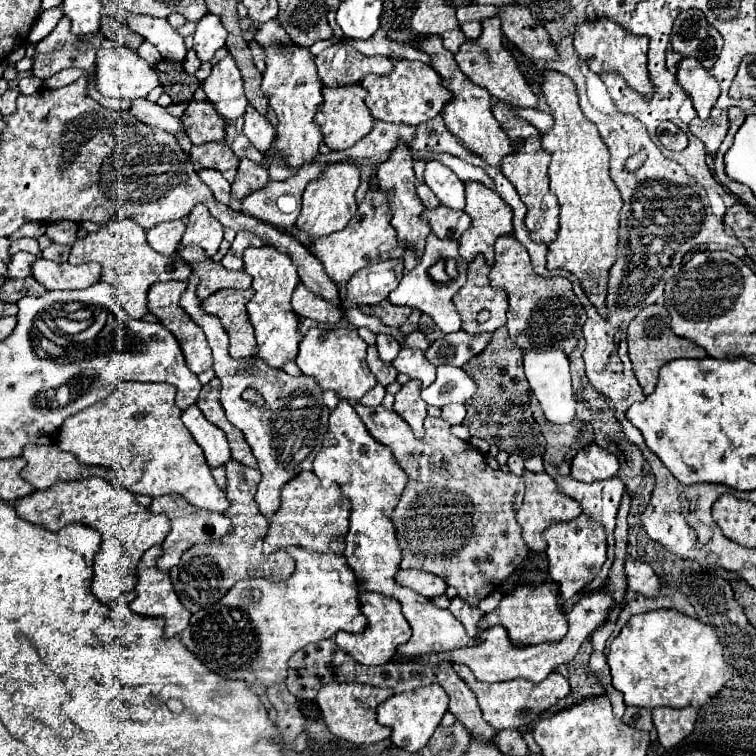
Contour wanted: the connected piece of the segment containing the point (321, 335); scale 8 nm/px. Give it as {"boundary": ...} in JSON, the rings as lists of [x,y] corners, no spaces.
{"boundary":[[[311,328],[299,344],[297,366],[303,370],[305,376],[315,378],[323,390],[333,390],[343,400],[359,402],[377,384],[375,376],[367,368],[365,352],[367,352],[367,342],[357,334],[357,330]]]}

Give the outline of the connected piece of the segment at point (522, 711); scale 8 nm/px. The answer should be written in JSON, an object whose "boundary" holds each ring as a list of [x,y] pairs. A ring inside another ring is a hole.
{"boundary":[[[453,664],[453,668],[459,674],[459,678],[463,678],[469,684],[469,688],[475,692],[475,696],[479,700],[479,706],[483,710],[483,718],[495,730],[507,730],[507,728],[511,728],[511,730],[519,730],[521,728],[523,730],[523,728],[531,726],[545,710],[549,710],[553,704],[557,704],[561,698],[565,698],[569,694],[569,682],[559,672],[551,672],[539,684],[529,682],[525,678],[515,678],[515,680],[509,680],[509,682],[489,684],[489,682],[479,682],[467,666]]]}

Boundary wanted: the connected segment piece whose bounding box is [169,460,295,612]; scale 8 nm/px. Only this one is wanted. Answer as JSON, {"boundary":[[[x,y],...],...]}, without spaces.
{"boundary":[[[229,460],[225,468],[227,468],[227,490],[225,492],[227,492],[227,498],[231,500],[231,506],[225,510],[225,514],[233,522],[233,532],[209,544],[193,546],[181,556],[181,562],[169,570],[173,588],[181,604],[189,612],[199,612],[201,608],[207,608],[219,602],[225,596],[225,592],[239,580],[249,580],[249,578],[287,580],[295,568],[295,562],[285,550],[279,550],[269,556],[265,556],[261,550],[263,536],[267,536],[267,528],[269,528],[267,520],[263,518],[263,514],[259,512],[255,504],[255,492],[257,492],[261,474],[235,460]]]}

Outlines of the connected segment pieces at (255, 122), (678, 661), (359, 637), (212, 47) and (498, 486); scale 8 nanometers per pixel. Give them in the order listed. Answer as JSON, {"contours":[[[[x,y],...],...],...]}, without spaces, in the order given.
{"contours":[[[[251,104],[247,106],[247,112],[245,112],[243,134],[251,140],[251,144],[261,154],[265,154],[271,148],[271,142],[275,140],[275,128],[273,128],[273,124],[263,114],[259,114]]],[[[653,610],[647,614],[635,614],[623,626],[619,636],[611,642],[607,664],[611,668],[613,686],[623,694],[627,706],[641,706],[641,708],[701,708],[713,698],[731,678],[733,668],[725,662],[723,646],[715,634],[715,630],[701,620],[689,618],[677,610]]],[[[359,588],[359,602],[361,602],[361,612],[367,616],[367,628],[359,634],[351,634],[351,632],[341,630],[335,634],[335,642],[341,650],[351,654],[359,664],[365,664],[365,666],[387,664],[393,658],[397,646],[405,644],[411,638],[411,626],[401,612],[401,604],[393,598]]],[[[205,14],[199,20],[197,32],[195,32],[195,40],[193,40],[193,50],[197,52],[201,62],[207,62],[213,58],[213,54],[225,46],[227,40],[227,30],[223,28],[219,16],[213,14]]],[[[355,404],[355,412],[367,426],[369,434],[379,444],[391,448],[401,468],[409,476],[407,488],[393,512],[397,540],[403,550],[401,568],[433,572],[441,576],[449,586],[455,586],[459,590],[459,598],[463,598],[471,606],[477,606],[519,566],[519,562],[529,552],[527,544],[521,538],[521,528],[515,520],[515,514],[523,502],[523,480],[513,472],[493,470],[475,446],[451,434],[449,424],[443,418],[427,418],[425,436],[415,438],[409,424],[395,410],[385,410],[383,406],[369,408],[363,404]]]]}

